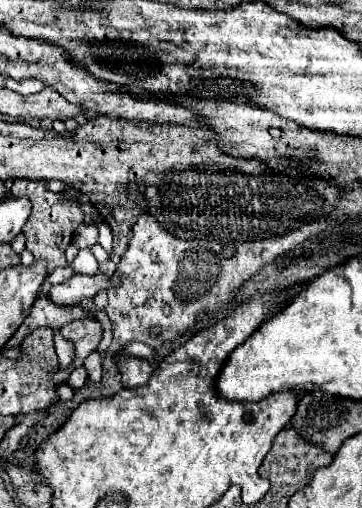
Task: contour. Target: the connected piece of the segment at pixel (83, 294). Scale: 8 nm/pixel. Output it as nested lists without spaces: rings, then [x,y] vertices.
[[[99,272],[97,276],[73,276],[63,284],[53,284],[47,298],[59,306],[73,306],[85,298],[93,298],[99,290],[107,290],[113,284],[117,284],[117,274],[105,276]]]

